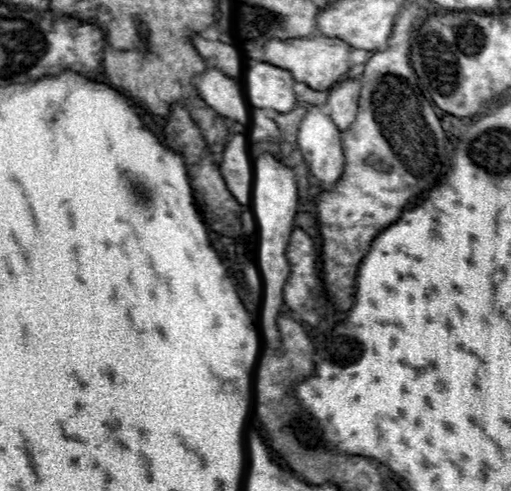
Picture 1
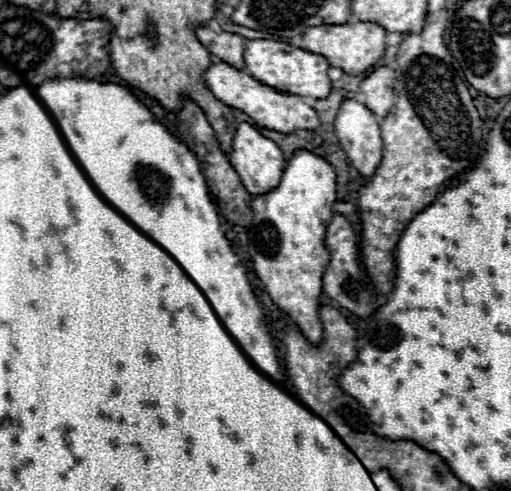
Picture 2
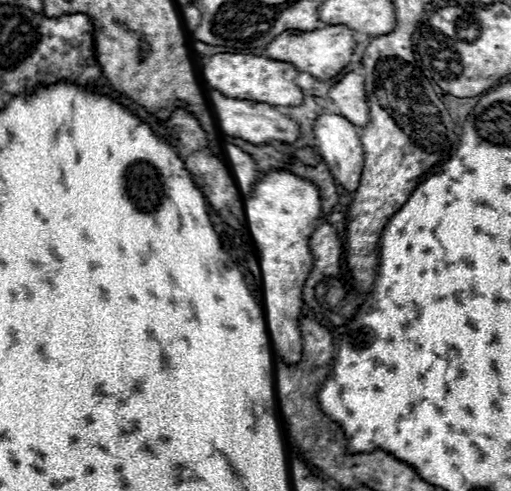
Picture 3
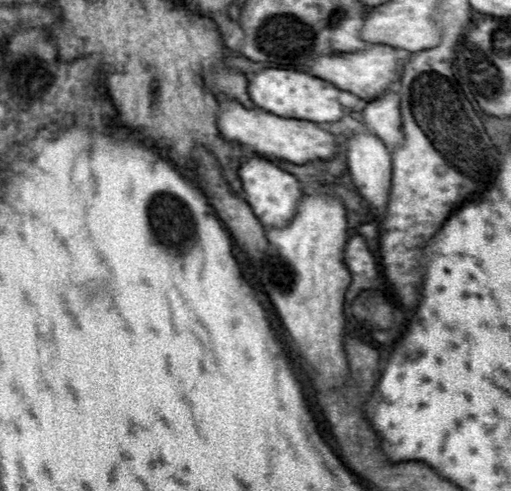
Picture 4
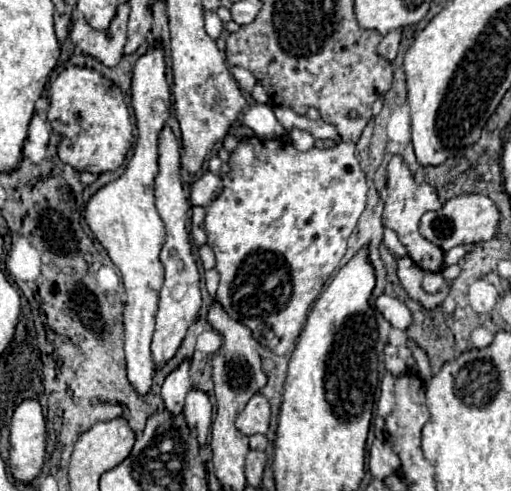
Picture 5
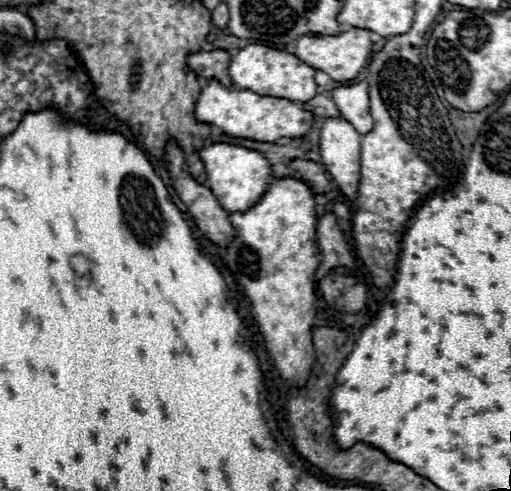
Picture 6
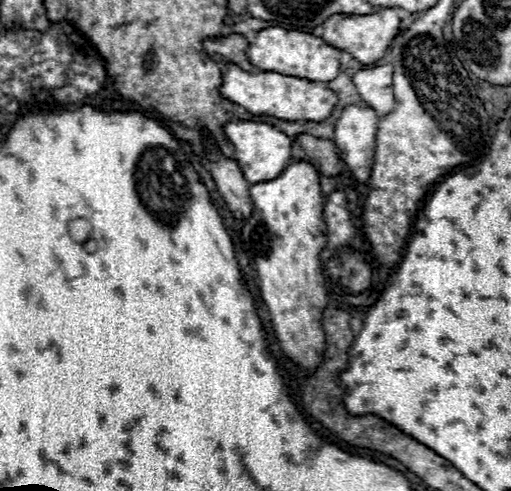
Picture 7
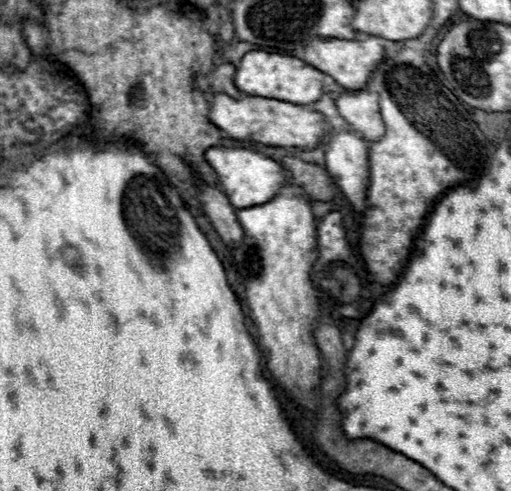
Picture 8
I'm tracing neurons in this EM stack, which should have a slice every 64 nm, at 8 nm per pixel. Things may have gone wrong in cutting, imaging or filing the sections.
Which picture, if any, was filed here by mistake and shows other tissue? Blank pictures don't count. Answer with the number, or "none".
5

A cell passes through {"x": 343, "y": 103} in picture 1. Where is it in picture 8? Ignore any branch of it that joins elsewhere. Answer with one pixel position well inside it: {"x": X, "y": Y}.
{"x": 361, "y": 112}

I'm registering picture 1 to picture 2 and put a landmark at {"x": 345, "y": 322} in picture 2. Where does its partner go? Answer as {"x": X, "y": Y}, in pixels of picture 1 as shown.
{"x": 305, "y": 336}

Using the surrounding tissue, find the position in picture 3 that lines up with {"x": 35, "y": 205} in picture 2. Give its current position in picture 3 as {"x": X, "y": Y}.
{"x": 10, "y": 235}

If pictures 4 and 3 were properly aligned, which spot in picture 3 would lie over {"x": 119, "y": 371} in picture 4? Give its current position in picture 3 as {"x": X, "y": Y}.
{"x": 96, "y": 341}

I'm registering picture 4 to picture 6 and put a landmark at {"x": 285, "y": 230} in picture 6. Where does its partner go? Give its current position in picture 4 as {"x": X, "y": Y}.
{"x": 318, "y": 252}

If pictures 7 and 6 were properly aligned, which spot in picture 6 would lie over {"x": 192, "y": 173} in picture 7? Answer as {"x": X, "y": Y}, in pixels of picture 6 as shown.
{"x": 169, "y": 208}

